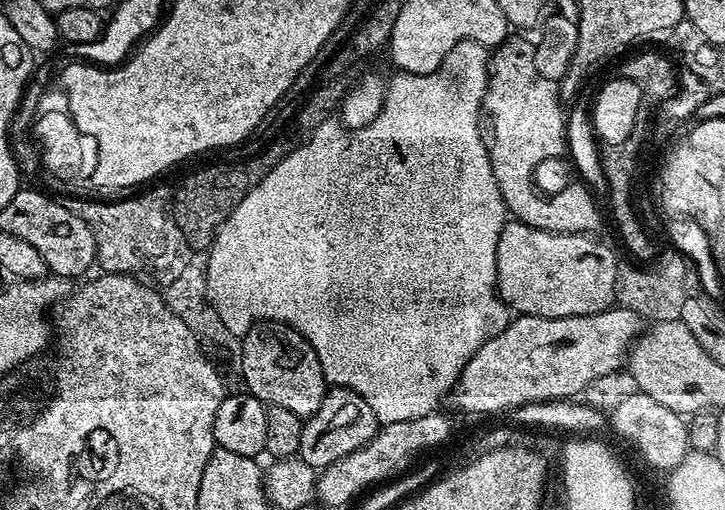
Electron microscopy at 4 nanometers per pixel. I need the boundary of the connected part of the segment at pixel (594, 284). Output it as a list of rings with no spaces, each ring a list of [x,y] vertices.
[[[519,222],[505,223],[502,234],[498,238],[496,247],[496,290],[501,300],[513,313],[521,316],[541,316],[542,318],[566,318],[567,316],[589,316],[595,312],[605,312],[606,309],[613,307],[616,300],[616,256],[604,244],[596,241],[597,237],[583,232],[547,232],[541,228],[531,228],[528,224]]]

